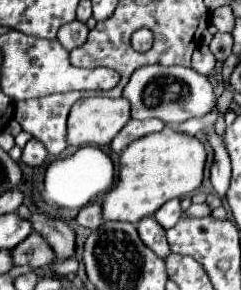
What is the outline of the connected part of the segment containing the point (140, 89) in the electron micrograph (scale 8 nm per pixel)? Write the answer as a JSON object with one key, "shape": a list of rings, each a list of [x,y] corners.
{"shape":[[[142,65],[132,73],[122,95],[132,103],[132,119],[156,117],[166,125],[176,125],[190,117],[206,115],[214,105],[214,91],[208,77],[182,65]]]}

